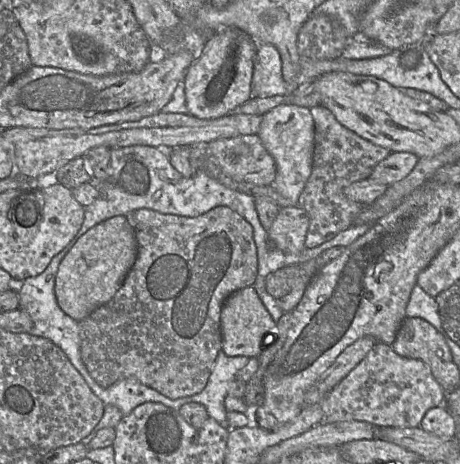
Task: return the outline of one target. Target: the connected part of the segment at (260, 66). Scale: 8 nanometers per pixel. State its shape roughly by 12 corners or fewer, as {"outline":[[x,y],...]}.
{"outline":[[258,44],[251,98],[290,95],[282,61],[271,44]]}

